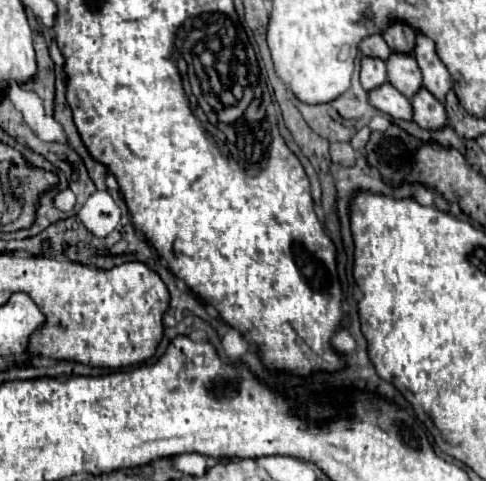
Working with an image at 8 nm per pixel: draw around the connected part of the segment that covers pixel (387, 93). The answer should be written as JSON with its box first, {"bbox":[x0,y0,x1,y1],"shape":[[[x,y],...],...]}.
{"bbox":[368,84,412,120],"shape":[[[384,84],[368,92],[368,98],[372,106],[396,120],[412,120],[412,102],[404,98],[404,94],[400,94],[392,84]]]}

